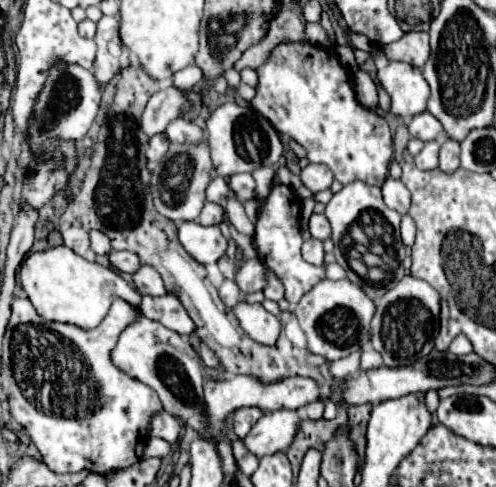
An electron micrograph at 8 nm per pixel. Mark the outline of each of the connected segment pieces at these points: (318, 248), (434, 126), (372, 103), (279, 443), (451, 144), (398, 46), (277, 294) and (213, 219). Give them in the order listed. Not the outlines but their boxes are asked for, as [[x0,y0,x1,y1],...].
[[303,240,323,266],[409,112,443,142],[355,70,377,110],[245,410,301,458],[439,138,459,172],[381,32,429,66],[263,274,283,302],[199,202,223,226]]

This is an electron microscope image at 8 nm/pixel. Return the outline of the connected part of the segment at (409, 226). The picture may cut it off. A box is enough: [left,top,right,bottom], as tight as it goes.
[400,216,415,246]

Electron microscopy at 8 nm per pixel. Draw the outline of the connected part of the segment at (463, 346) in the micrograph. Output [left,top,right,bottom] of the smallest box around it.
[449,336,473,356]

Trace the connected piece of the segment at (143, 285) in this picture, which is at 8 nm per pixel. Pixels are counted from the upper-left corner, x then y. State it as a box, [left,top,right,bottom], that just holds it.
[133,264,167,296]

